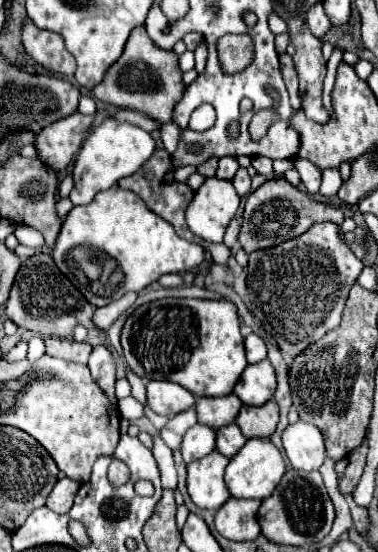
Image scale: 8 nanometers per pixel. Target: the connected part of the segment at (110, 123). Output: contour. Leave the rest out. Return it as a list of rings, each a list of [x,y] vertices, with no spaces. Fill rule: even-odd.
[[[107,118],[103,124],[99,124],[83,142],[83,148],[75,160],[73,168],[73,180],[75,186],[69,194],[75,206],[79,204],[89,204],[97,192],[111,188],[117,184],[119,178],[131,176],[137,172],[155,152],[155,140],[149,132],[143,128],[129,124],[129,122],[119,122],[115,118]]]

